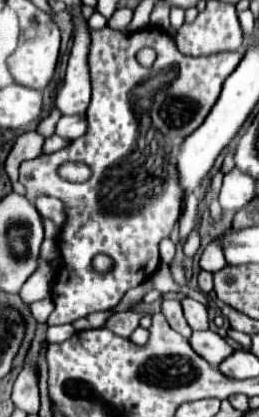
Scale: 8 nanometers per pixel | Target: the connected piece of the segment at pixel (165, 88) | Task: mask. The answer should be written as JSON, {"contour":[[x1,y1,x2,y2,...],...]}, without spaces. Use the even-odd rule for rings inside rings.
{"contour":[[107,26,103,30,89,28,89,34,91,34,91,44,89,44,87,64,91,78,91,102,85,112,87,132,83,134,83,138,71,140,69,146,65,146,63,150,53,152,49,156,42,154,43,156,27,160,19,166,19,180,27,188,27,198,33,200,35,194,55,196,63,200,65,206,63,212,67,214,67,224,63,224,61,234,57,238,57,248,63,264,55,272,51,286,55,310,47,320,49,326,71,324,91,312,111,310,121,302,121,298,129,288,135,288,153,276,153,272,159,266,157,244,161,242,161,238,167,238,171,234,171,226,179,220,183,208,183,192,179,192,179,172,175,172,175,160,179,148,183,140,191,132,195,132,199,124,203,124,209,110,219,98,225,78,237,68,241,60,241,52,225,52,201,58,185,56,177,50,171,36,155,26,153,28,147,26,127,36],[145,46,157,52,157,58,151,68,143,68,135,58,137,52],[67,160,85,162,93,170,91,178,83,184,73,184,63,180,57,174,57,166],[97,254,105,254,113,260,111,270,101,274,93,268,91,262]]}

